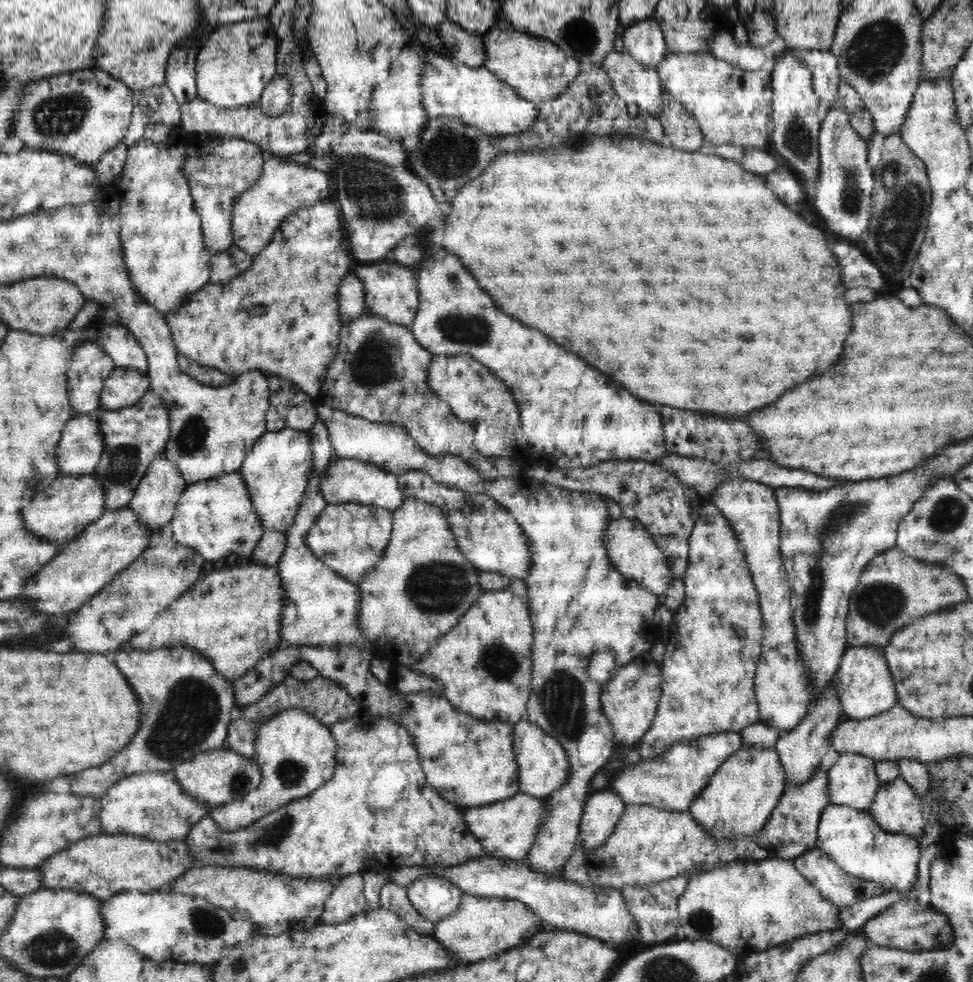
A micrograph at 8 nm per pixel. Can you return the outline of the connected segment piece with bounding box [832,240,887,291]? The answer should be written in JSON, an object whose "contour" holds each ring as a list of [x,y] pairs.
{"contour":[[[838,240],[832,244],[832,252],[836,254],[840,266],[842,266],[842,282],[846,288],[858,288],[858,286],[870,286],[875,291],[880,290],[886,284],[882,269],[874,263],[864,250],[856,248],[848,240]]]}

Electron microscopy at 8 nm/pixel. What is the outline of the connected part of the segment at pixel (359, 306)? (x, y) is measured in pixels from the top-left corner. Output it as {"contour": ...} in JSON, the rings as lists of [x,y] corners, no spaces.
{"contour":[[[350,272],[342,278],[337,296],[342,324],[349,323],[352,319],[358,318],[366,312],[364,294],[364,284],[356,273]]]}

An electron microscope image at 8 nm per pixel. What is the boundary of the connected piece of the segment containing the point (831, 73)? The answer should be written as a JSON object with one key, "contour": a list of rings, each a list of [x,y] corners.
{"contour":[[[785,49],[775,57],[781,57],[786,51],[790,51],[794,57],[798,57],[804,65],[812,71],[812,87],[818,96],[818,100],[824,100],[829,108],[839,100],[838,85],[841,81],[838,59],[830,50],[800,50]]]}

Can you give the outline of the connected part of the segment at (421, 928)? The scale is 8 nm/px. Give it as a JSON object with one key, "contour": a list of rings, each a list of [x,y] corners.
{"contour":[[[389,881],[380,890],[380,908],[398,915],[400,920],[407,922],[414,930],[423,935],[432,935],[435,923],[422,918],[410,902],[407,887],[400,887]]]}

